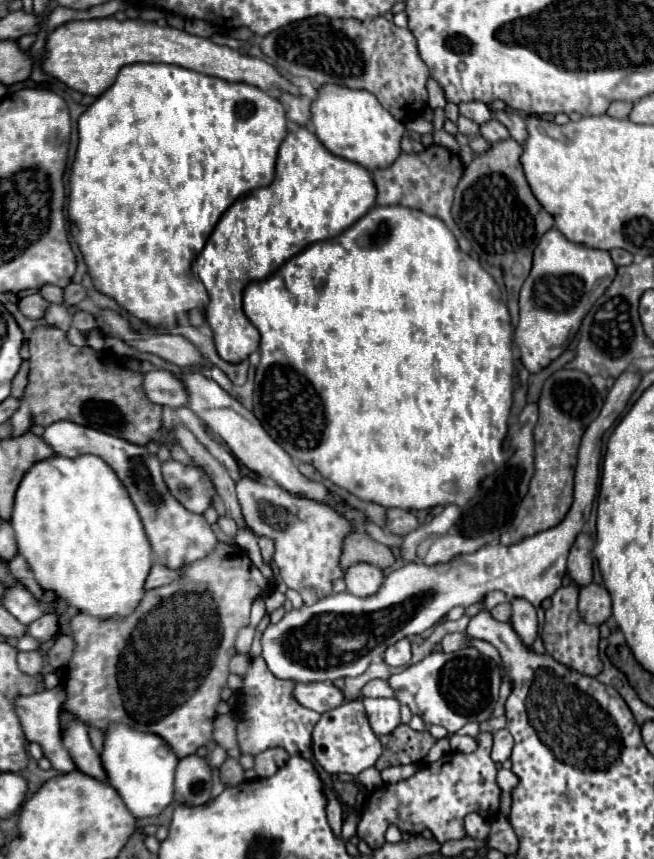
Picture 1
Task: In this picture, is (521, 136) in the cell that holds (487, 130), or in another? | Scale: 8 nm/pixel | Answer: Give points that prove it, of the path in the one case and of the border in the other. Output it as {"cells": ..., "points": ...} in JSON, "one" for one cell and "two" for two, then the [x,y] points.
{"cells":"two","points":[[493,119],[499,120],[499,122],[502,122],[509,129],[510,137]]}

